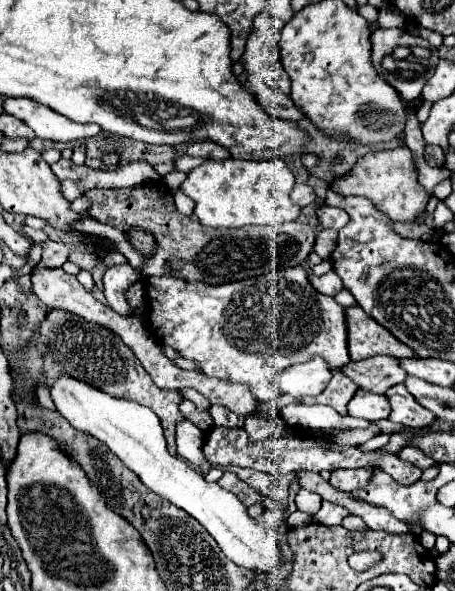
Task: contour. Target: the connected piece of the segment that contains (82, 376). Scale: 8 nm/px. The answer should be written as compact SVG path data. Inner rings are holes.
M51 310L47 318L41 322L37 336L31 340L29 350L23 354L19 366L23 366L23 372L33 380L35 388L41 382L51 386L55 378L61 372L65 372L115 398L127 398L143 406L149 406L161 420L169 452L177 456L175 432L177 432L177 424L183 420L183 414L177 410L181 396L175 390L157 388L151 376L141 366L141 362L135 358L135 354L111 330L103 330L103 326L87 322L85 318L79 318L67 310Z

